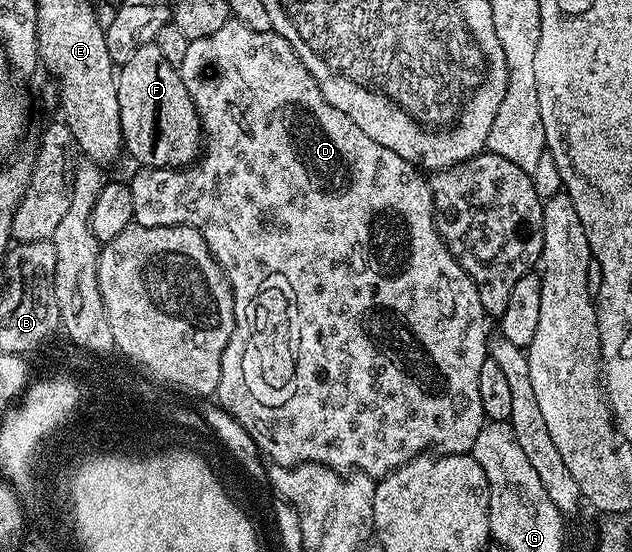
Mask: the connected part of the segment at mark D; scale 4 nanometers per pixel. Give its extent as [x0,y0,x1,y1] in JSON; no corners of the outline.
[130,18,489,478]

